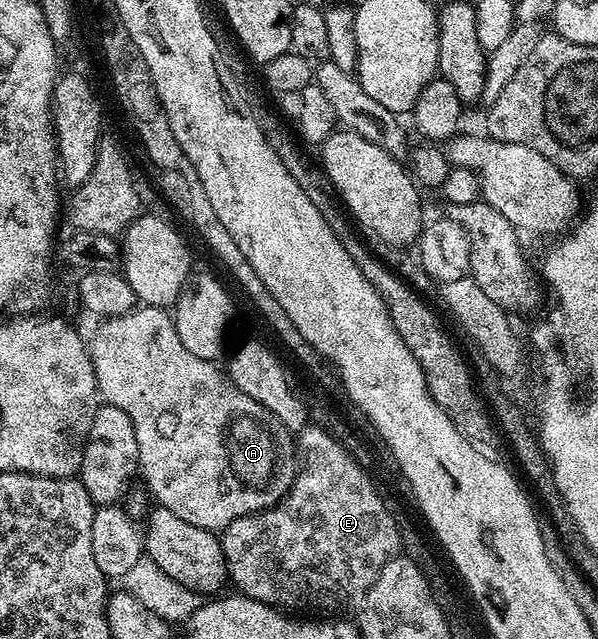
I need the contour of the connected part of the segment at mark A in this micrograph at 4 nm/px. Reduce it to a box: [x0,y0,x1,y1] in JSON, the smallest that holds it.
[88,305,299,533]

